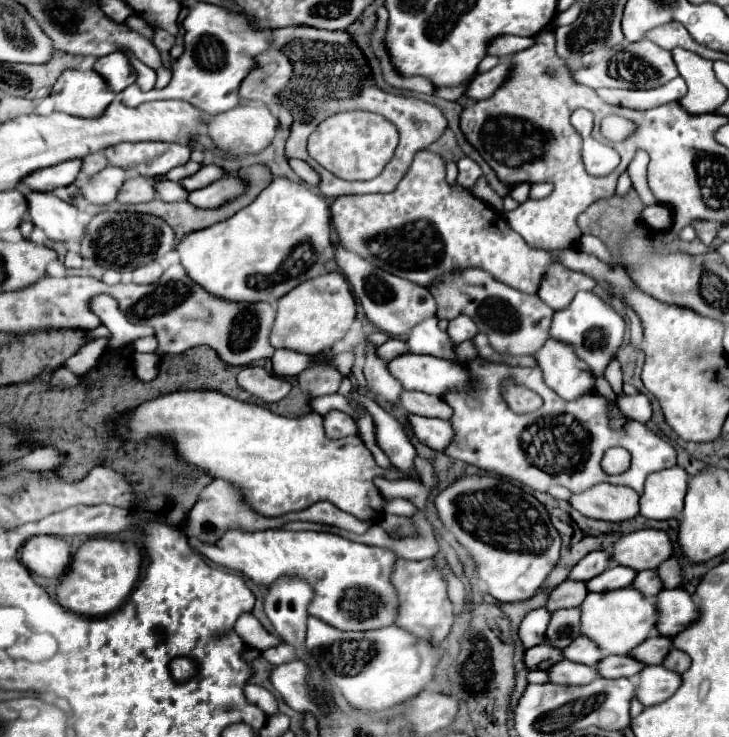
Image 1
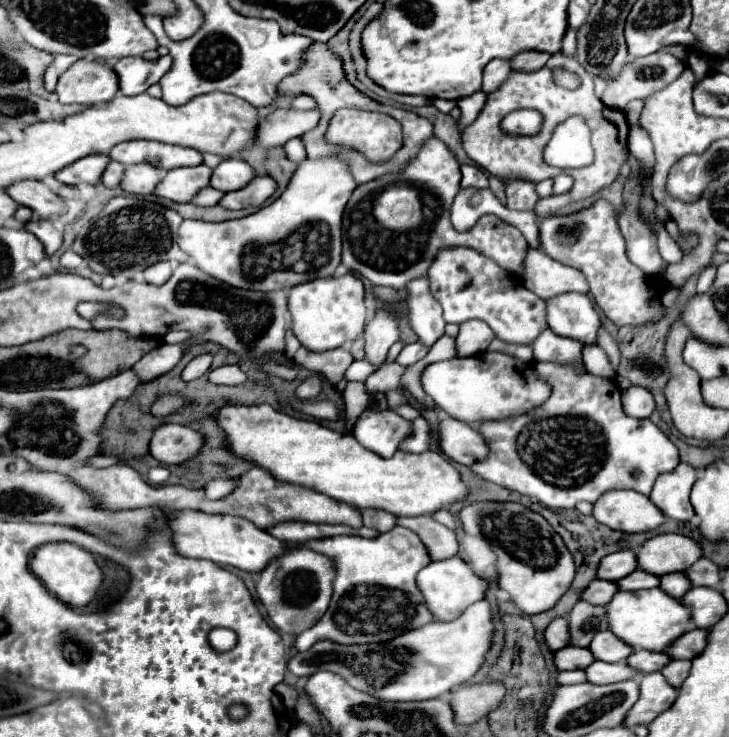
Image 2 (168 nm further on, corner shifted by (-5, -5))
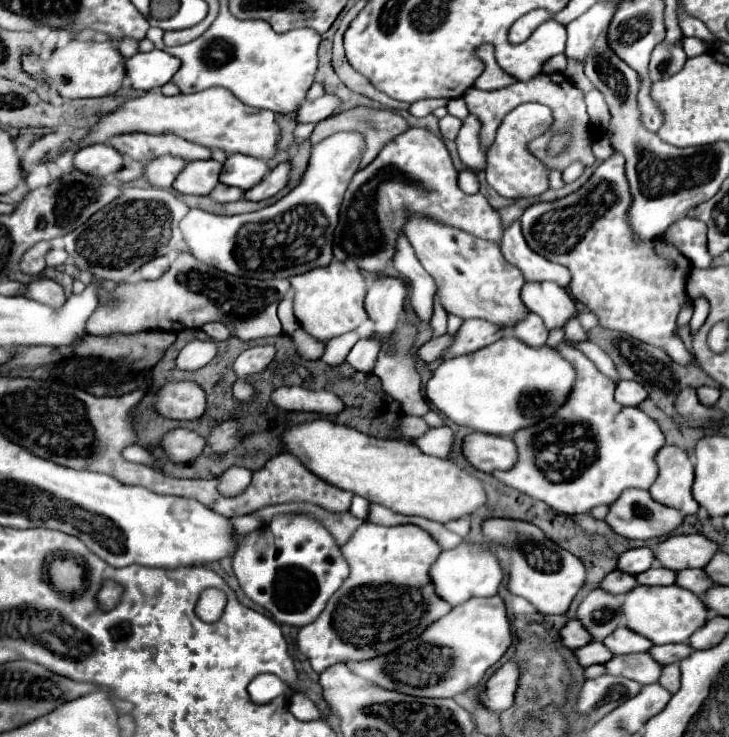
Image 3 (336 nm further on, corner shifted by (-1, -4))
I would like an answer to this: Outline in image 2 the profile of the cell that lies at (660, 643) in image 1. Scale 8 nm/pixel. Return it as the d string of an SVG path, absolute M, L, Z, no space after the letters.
M701 628L689 630L687 634L683 634L683 638L679 638L679 642L675 642L675 646L669 646L665 652L671 652L673 660L691 660L707 646L707 634L709 630Z

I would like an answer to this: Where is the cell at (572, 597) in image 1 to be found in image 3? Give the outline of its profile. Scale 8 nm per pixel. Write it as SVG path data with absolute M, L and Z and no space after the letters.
M611 571L599 585L599 589L607 589L607 593L611 595L619 595L619 593L627 593L633 587L637 587L637 581L633 575L621 573L621 571Z

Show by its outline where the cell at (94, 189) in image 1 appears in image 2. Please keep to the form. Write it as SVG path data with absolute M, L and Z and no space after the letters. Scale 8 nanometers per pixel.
M135 164L125 170L121 188L125 194L153 194L163 176L165 170L159 170L151 164Z

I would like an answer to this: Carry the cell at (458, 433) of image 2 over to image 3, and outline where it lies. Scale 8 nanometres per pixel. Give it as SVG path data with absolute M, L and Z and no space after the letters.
M471 431L463 437L463 457L479 471L493 473L495 469L507 471L517 461L517 449L511 437L487 435Z

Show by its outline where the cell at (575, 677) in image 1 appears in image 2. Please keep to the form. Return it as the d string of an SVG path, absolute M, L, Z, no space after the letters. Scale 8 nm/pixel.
M593 662L589 668L585 668L587 680L593 684L613 684L613 682L623 682L629 678L635 678L639 672L629 666L627 662Z

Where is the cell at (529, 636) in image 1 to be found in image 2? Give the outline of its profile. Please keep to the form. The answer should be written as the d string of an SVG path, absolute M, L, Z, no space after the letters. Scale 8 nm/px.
M555 618L555 622L545 630L545 640L551 650L561 650L561 648L569 646L571 634L569 634L567 618Z

